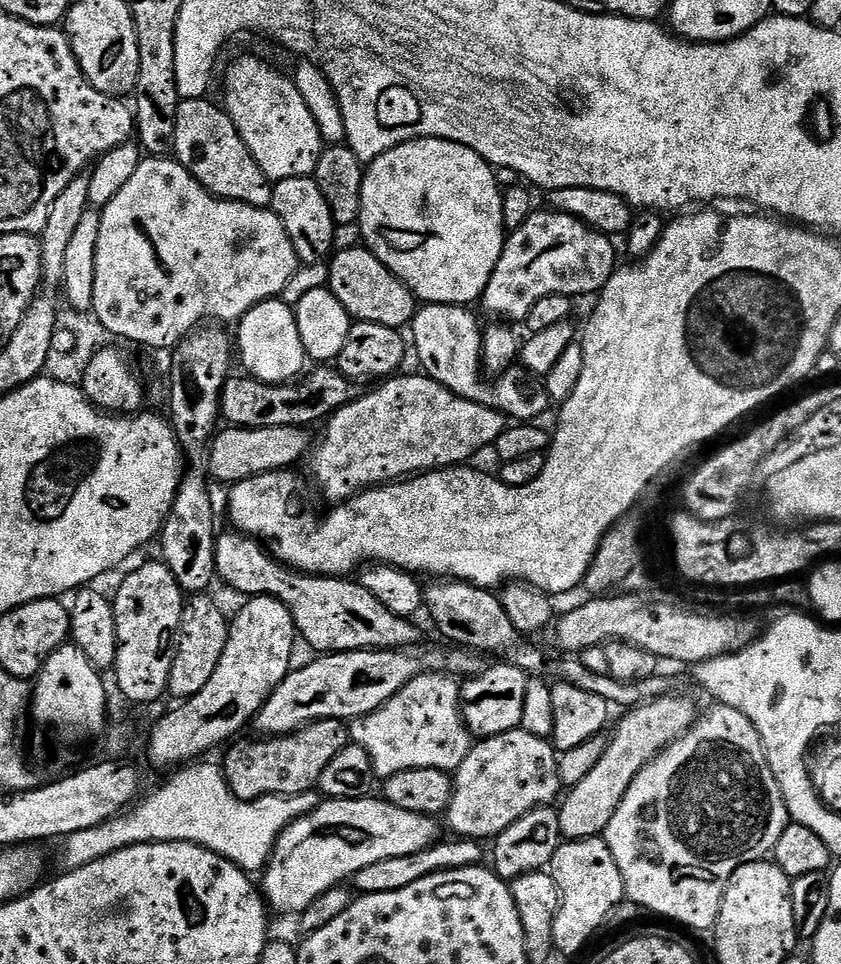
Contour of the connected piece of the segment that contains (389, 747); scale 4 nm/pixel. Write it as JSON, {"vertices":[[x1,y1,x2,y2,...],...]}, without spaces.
{"vertices":[[424,673,378,710,349,723,349,739,366,750,377,779,385,780,408,769,454,772,459,767,472,745,472,735,463,723,460,689,451,675]]}

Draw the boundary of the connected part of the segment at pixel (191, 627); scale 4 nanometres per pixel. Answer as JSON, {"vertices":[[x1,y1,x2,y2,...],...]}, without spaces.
{"vertices":[[208,594,193,595,185,603,182,610,182,622,180,634,176,642,176,651,172,657,172,669,168,679,167,695,177,696,177,701,189,700,218,670,218,662,226,650,228,630,230,627,229,617,224,617,224,612,211,600]]}

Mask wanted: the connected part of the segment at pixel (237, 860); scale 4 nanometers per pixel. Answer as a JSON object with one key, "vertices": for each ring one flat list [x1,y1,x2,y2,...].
{"vertices":[[196,762,177,771,177,776,158,789,145,804,137,803,131,810,113,816,104,824,78,830,73,836,67,837,65,844,68,845,64,848,67,867,81,868,111,852,135,844,186,842,200,844,225,856,245,872,256,874,272,859,276,839,294,821,316,809,318,796,315,791,304,792,301,796,264,796,260,800,239,800,228,789,223,771,217,765,215,768,212,764,204,763]]}

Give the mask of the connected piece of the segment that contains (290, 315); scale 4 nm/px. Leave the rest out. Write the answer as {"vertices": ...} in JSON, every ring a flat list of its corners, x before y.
{"vertices":[[278,298,264,300,244,315,237,328,236,350,247,375,267,384,285,384,295,381,303,373,306,357,298,334,296,313,290,304,286,305]]}

